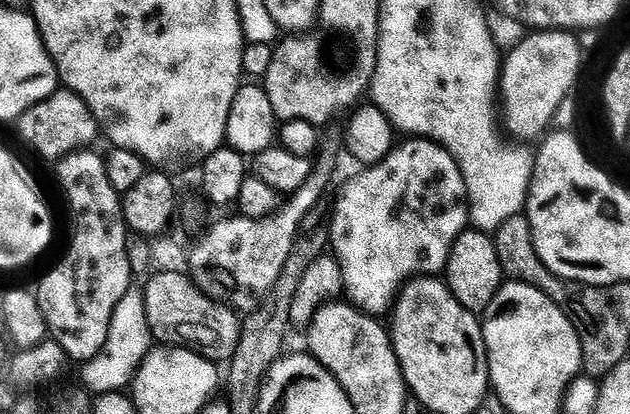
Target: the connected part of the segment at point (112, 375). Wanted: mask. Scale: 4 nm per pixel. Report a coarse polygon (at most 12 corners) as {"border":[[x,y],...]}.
{"border":[[132,284],[107,339],[82,363],[92,395],[118,394],[153,348],[145,296]]}

